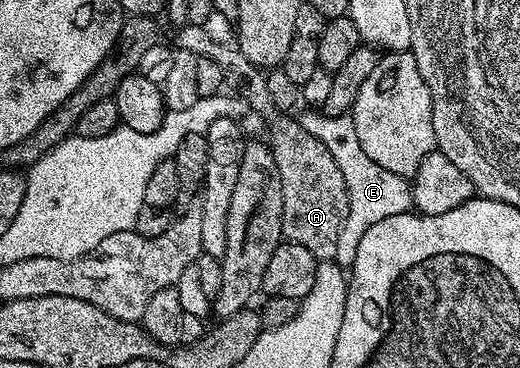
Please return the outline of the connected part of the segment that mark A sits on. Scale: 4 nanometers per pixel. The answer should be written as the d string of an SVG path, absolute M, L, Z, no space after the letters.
M191 22L178 28L175 35L176 44L174 43L174 46L178 50L191 52L198 57L208 56L213 61L217 61L228 84L243 83L241 98L250 107L257 109L257 113L261 113L261 117L269 125L269 136L271 135L269 146L276 159L277 171L281 177L281 197L284 201L282 238L288 243L296 243L304 249L309 249L309 253L313 253L313 257L317 261L334 260L337 253L337 233L340 232L342 222L345 221L345 217L349 213L349 197L347 196L345 177L341 177L341 169L337 169L337 161L333 161L333 153L329 153L329 149L325 145L321 145L321 141L317 141L317 137L313 137L306 131L299 124L298 118L287 113L276 112L269 101L269 85L266 74L257 65L253 65L253 61L249 61L249 57L245 57L245 53L241 53L238 46L214 41L209 33L205 32L202 25L195 25Z

